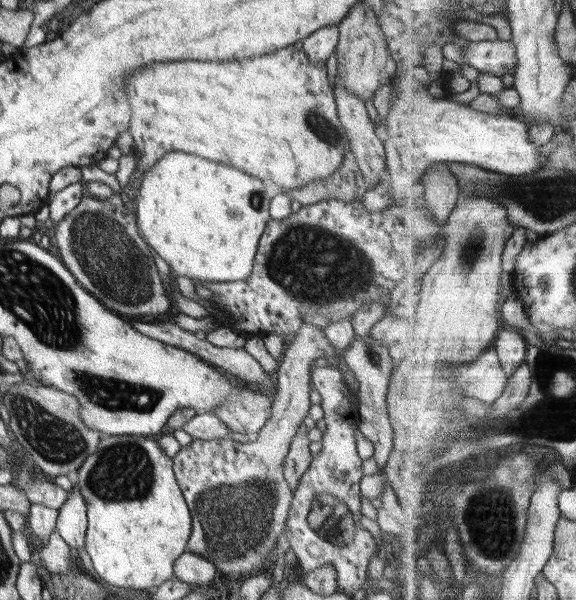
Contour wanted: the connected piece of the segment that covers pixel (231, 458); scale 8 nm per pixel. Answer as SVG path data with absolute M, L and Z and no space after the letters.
M304 322L298 333L287 341L284 357L279 361L278 371L274 375L278 391L272 404L272 415L259 431L258 437L248 443L238 443L227 437L215 440L193 439L172 458L174 475L188 504L192 519L192 533L186 548L212 562L220 574L253 576L263 568L267 560L275 559L277 541L285 531L285 523L294 495L294 490L284 477L285 457L288 455L298 428L304 422L309 422L308 412L312 405L309 391L313 389L310 375L317 358L326 358L330 367L339 368L342 384L351 388L353 393L358 393L359 382L348 365L342 362L340 354L332 348L329 339L324 335L323 328Z

